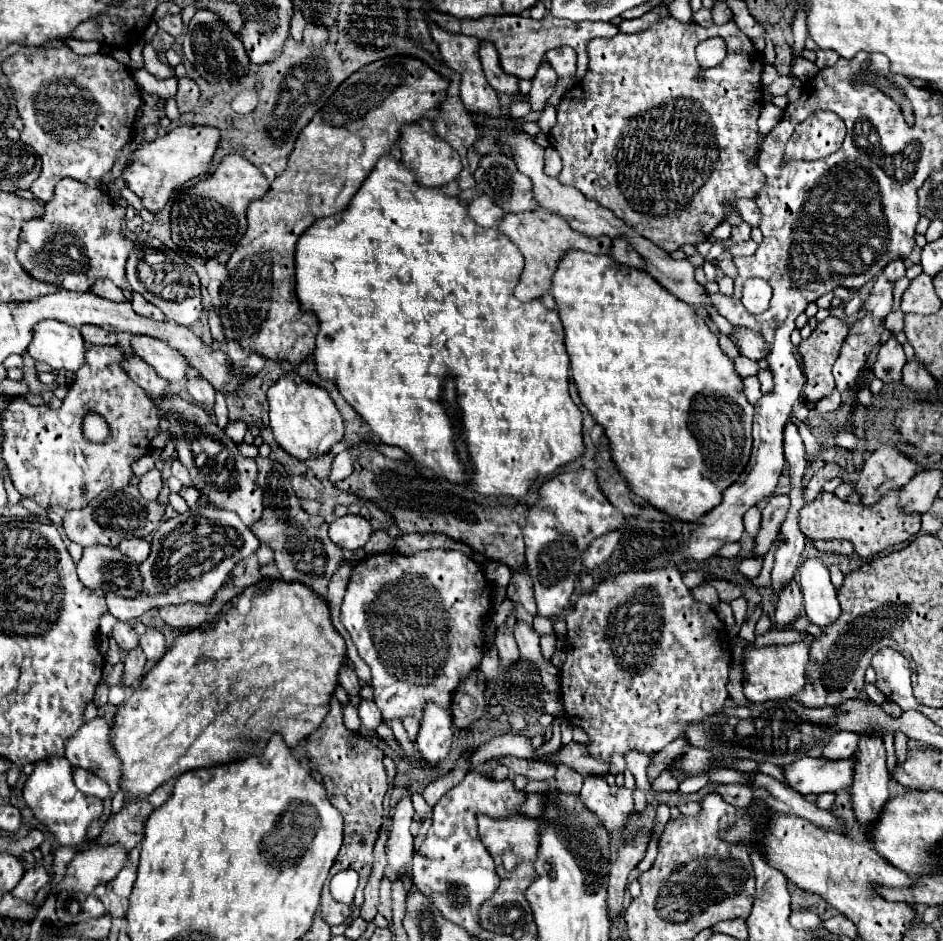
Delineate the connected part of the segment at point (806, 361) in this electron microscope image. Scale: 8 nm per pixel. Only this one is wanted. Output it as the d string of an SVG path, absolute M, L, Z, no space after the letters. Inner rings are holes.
M829 315L825 321L817 323L817 327L813 329L813 333L799 343L797 351L801 355L801 363L803 363L803 369L805 369L805 387L803 387L803 393L805 393L805 399L813 405L817 401L821 401L823 397L827 397L833 389L835 389L835 381L833 381L833 375L831 375L831 367L837 359L837 353L841 351L841 343L845 341L849 333L849 325L839 319L839 317L833 317Z

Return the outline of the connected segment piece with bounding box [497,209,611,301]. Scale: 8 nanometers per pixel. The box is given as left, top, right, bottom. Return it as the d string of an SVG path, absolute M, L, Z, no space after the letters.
M533 209L531 217L517 217L515 213L505 213L499 219L497 229L501 233L505 233L525 257L525 267L521 271L521 277L519 277L517 285L515 285L515 297L519 301L537 299L537 297L541 297L543 293L549 291L551 277L555 273L557 261L567 249L581 249L581 251L587 251L587 253L593 253L593 255L601 255L601 253L609 253L609 247L611 247L609 237L593 239L593 237L587 237L579 231L573 231L563 217L557 217L555 213L549 213L547 209Z

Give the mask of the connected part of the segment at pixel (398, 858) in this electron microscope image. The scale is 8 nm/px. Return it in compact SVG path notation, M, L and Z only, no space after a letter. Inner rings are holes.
M407 791L395 805L395 813L391 819L389 839L387 839L387 863L391 867L391 877L399 879L409 875L411 861L413 861L413 837L409 833L409 827L413 823L413 803L411 793Z

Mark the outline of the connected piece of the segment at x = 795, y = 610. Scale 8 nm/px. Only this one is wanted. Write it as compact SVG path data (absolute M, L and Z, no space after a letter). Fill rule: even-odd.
M791 581L779 597L777 603L777 611L775 611L775 623L781 629L793 629L795 621L799 619L803 609L803 597L801 597L801 589L795 581Z

